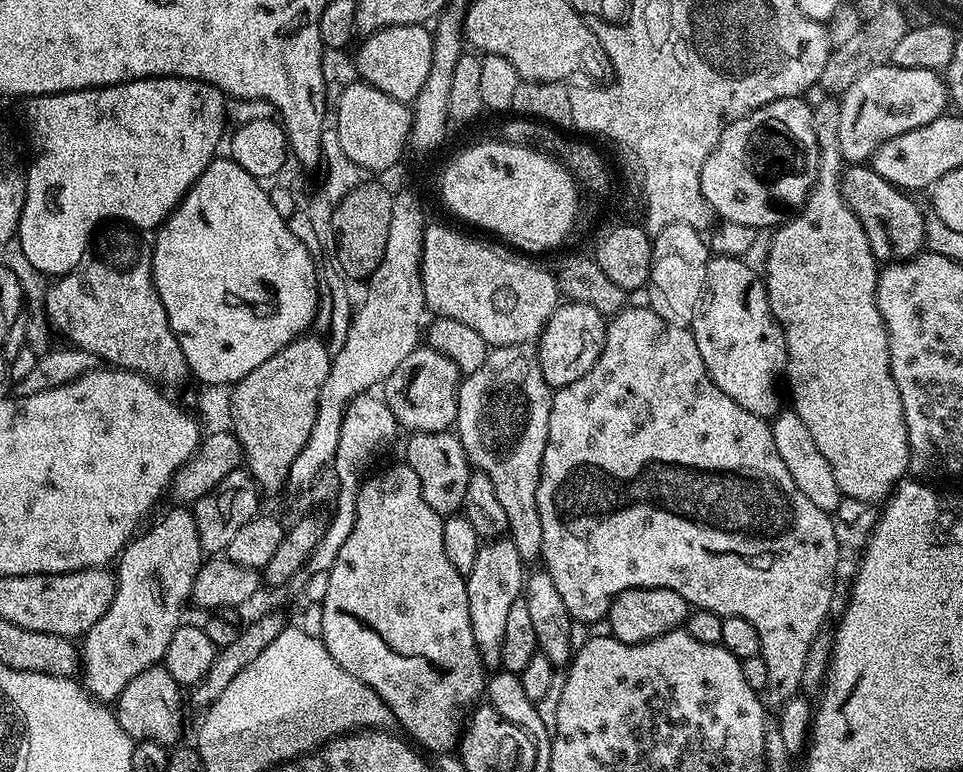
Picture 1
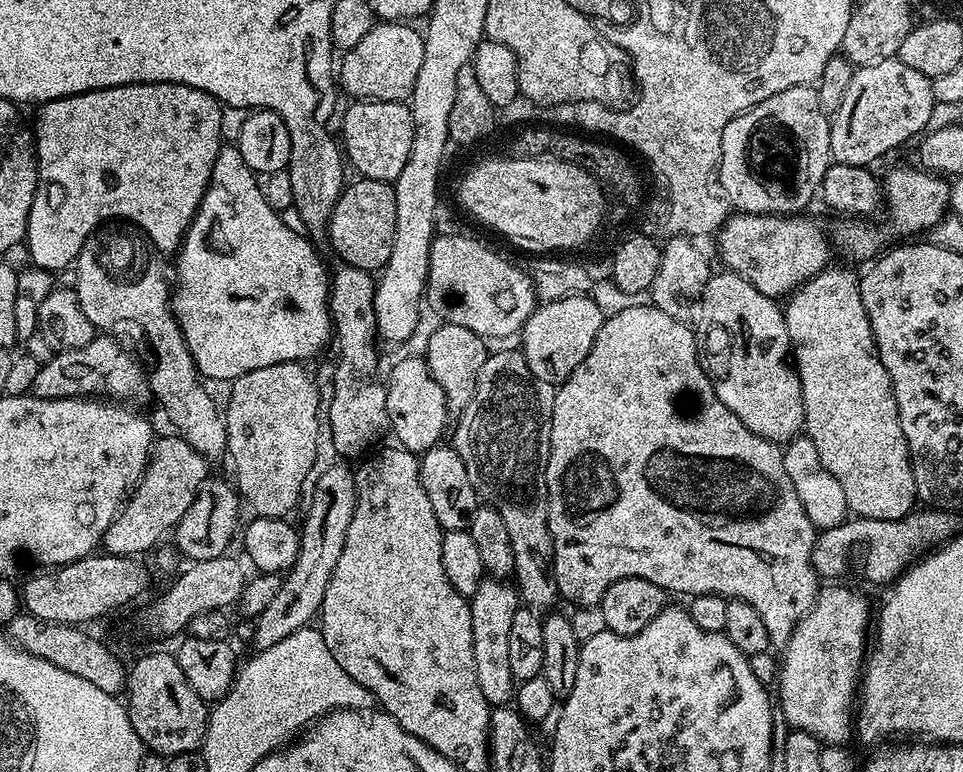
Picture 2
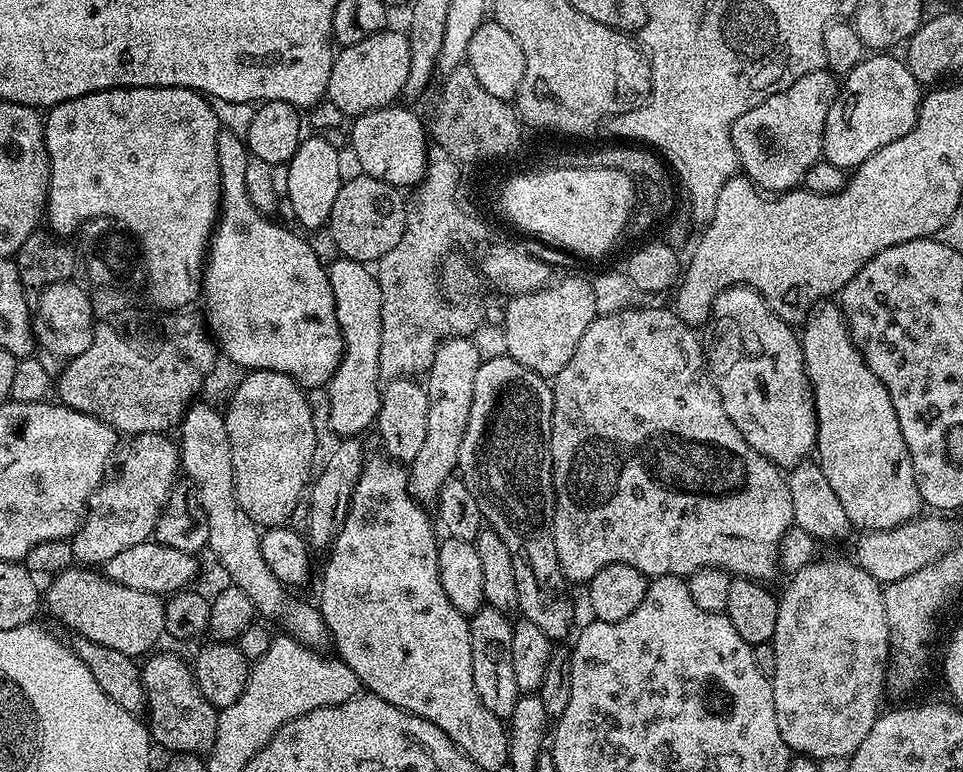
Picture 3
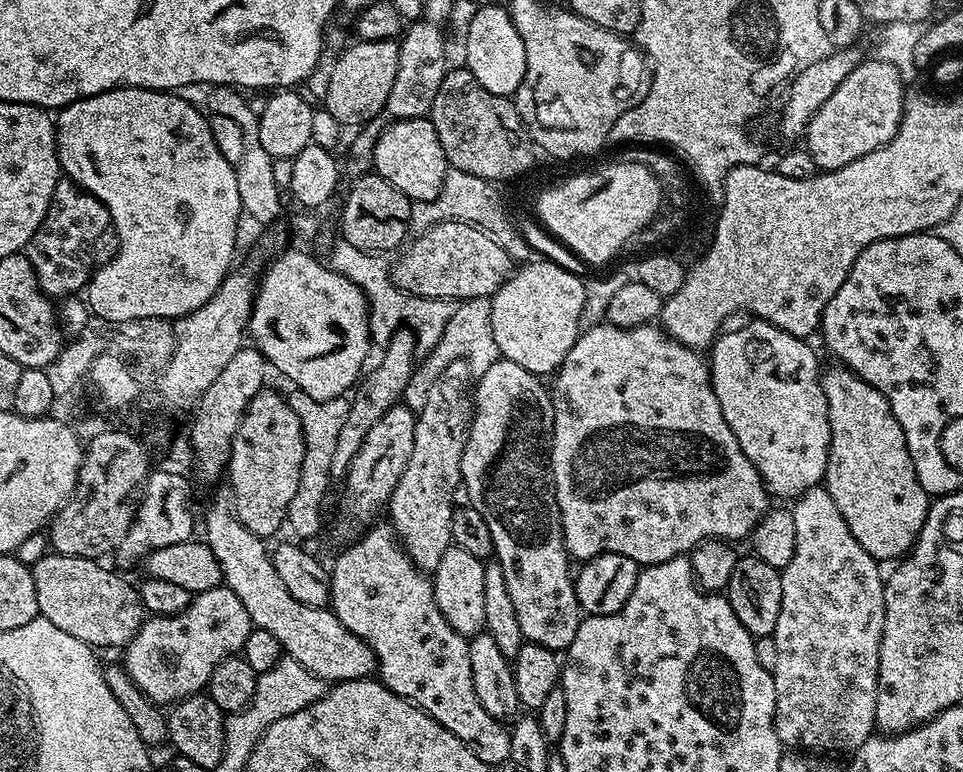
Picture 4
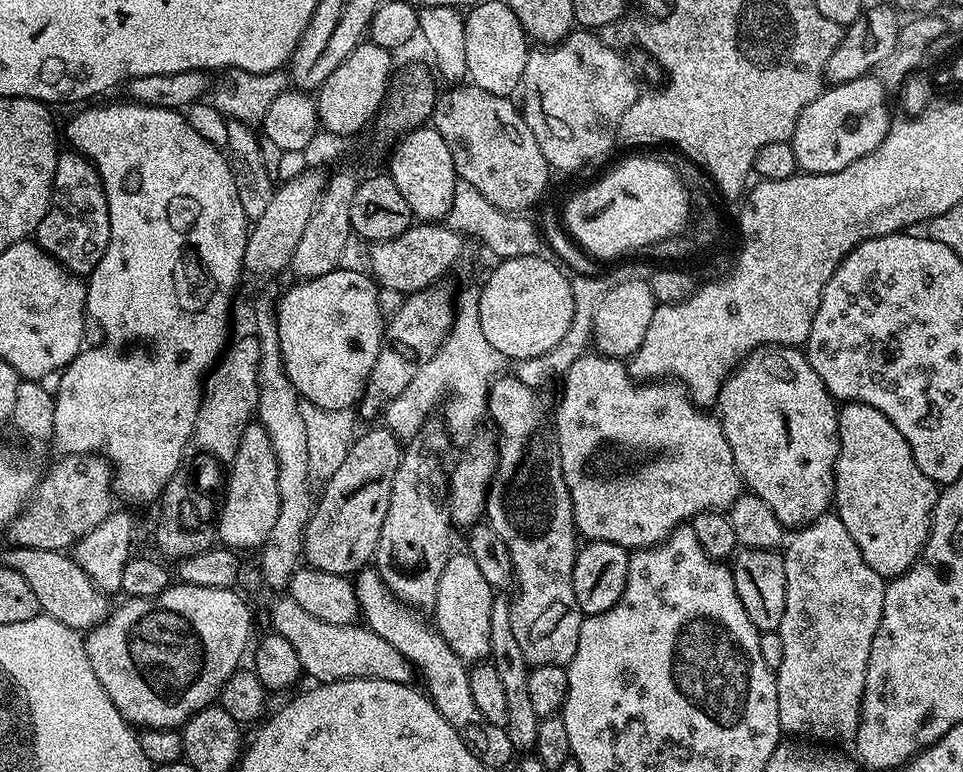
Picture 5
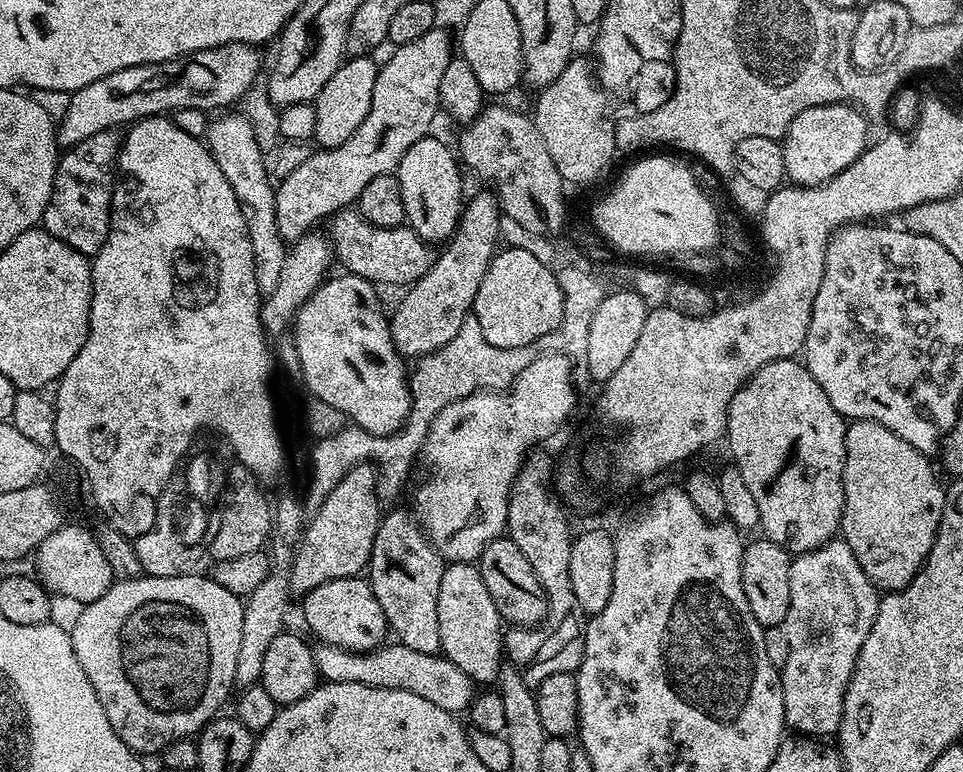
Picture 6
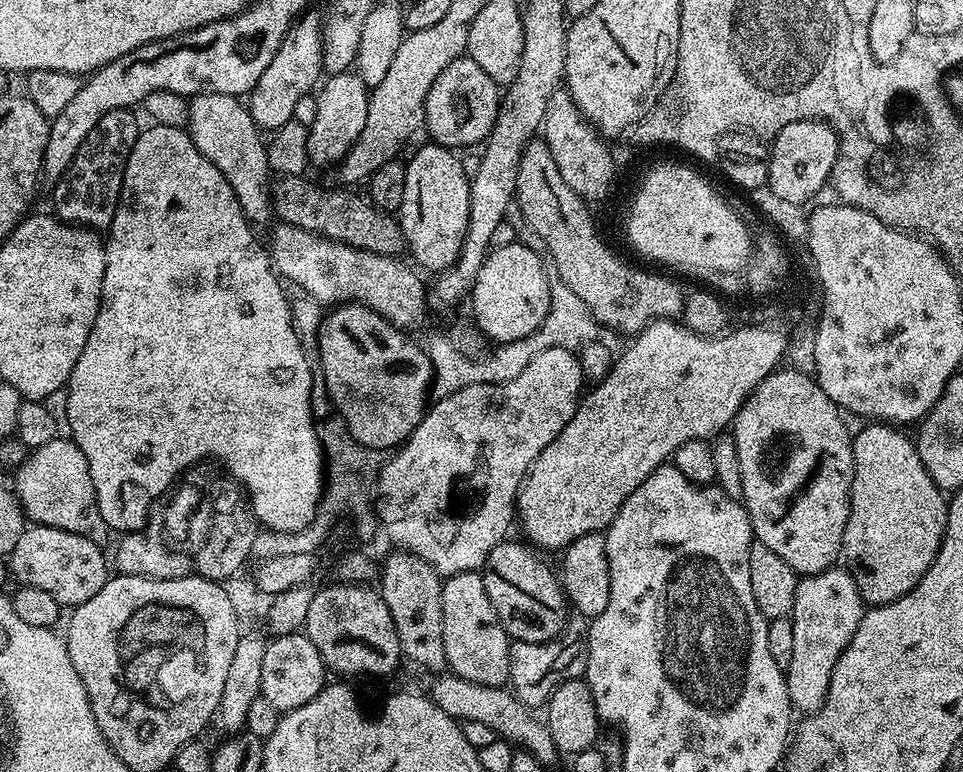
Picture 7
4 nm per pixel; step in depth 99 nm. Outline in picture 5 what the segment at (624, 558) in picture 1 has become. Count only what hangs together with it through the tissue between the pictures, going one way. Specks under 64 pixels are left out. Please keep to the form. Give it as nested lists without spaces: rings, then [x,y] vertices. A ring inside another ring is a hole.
[[[585,354],[578,358],[578,362],[574,362],[574,366],[570,366],[568,372],[563,373],[564,389],[560,392],[560,405],[554,410],[554,431],[556,433],[556,445],[560,451],[560,461],[562,462],[562,478],[566,482],[566,490],[570,490],[570,502],[572,503],[572,513],[574,514],[574,522],[576,523],[576,531],[585,541],[597,540],[598,542],[614,542],[621,544],[624,548],[635,550],[637,548],[653,548],[656,544],[661,544],[675,528],[687,525],[694,517],[703,512],[724,512],[732,507],[736,499],[742,495],[742,481],[738,470],[734,466],[734,456],[730,454],[730,442],[726,442],[726,434],[724,427],[720,425],[719,419],[715,415],[709,414],[705,409],[696,405],[692,400],[687,388],[679,382],[637,382],[631,371],[626,367],[623,359],[603,356],[599,354]]]

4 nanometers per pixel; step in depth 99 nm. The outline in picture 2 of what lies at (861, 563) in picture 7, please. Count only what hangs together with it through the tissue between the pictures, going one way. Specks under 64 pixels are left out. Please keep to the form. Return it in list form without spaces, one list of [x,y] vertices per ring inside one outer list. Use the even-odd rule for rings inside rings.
[[[829,266],[800,285],[787,297],[786,303],[788,305],[782,308],[782,322],[788,331],[788,341],[792,343],[794,367],[802,386],[803,431],[818,449],[822,466],[838,478],[846,493],[849,513],[879,520],[897,520],[907,516],[918,504],[912,458],[906,434],[902,434],[892,379],[890,374],[886,374],[886,366],[882,366],[874,334],[870,330],[870,318],[866,318],[866,310],[862,306],[857,273],[848,268]]]

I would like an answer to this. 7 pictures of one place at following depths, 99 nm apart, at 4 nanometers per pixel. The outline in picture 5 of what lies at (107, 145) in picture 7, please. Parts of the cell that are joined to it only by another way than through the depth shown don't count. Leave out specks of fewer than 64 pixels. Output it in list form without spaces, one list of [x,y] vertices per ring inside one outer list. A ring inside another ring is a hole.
[[[75,150],[61,151],[56,157],[52,204],[36,227],[34,239],[46,254],[50,254],[68,271],[81,278],[91,275],[102,262],[110,238],[110,210],[102,178],[92,161]]]

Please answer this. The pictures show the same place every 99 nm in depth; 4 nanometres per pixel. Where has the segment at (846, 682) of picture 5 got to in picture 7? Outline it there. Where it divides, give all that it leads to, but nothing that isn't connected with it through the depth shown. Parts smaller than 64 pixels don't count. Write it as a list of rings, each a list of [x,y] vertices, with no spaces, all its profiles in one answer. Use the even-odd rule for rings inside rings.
[[[830,566],[825,572],[805,576],[797,583],[790,613],[794,626],[794,655],[786,670],[793,709],[812,710],[824,699],[834,666],[842,650],[846,650],[854,630],[858,630],[858,622],[865,611],[865,602],[847,567]]]

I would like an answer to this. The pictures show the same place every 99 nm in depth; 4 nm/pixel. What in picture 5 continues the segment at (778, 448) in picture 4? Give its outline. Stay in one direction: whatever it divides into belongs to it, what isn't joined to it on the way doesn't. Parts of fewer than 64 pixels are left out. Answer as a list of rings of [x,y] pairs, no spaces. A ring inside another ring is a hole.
[[[765,346],[755,348],[748,354],[744,360],[741,360],[735,368],[732,369],[731,376],[724,381],[724,387],[720,390],[720,399],[718,401],[718,419],[720,425],[724,427],[726,442],[730,442],[730,454],[734,456],[734,466],[738,470],[743,487],[751,495],[762,498],[766,506],[774,512],[774,518],[783,524],[785,529],[795,530],[803,528],[812,520],[825,515],[830,508],[830,493],[833,491],[836,483],[836,449],[838,447],[838,437],[836,435],[836,417],[838,408],[835,403],[830,402],[827,388],[823,387],[818,378],[818,374],[812,372],[812,368],[807,364],[805,357],[801,355],[799,347],[792,346]]]

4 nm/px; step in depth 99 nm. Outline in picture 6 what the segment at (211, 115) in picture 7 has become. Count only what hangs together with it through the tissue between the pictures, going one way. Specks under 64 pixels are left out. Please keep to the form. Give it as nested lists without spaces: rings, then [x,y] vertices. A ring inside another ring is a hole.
[[[225,113],[224,117],[209,123],[205,141],[218,163],[218,168],[225,175],[235,197],[238,198],[242,218],[245,219],[247,236],[254,251],[255,281],[261,295],[267,296],[278,284],[280,271],[287,256],[286,242],[277,232],[277,202],[275,185],[270,182],[270,170],[264,164],[265,153],[262,153],[250,121],[242,114]]]

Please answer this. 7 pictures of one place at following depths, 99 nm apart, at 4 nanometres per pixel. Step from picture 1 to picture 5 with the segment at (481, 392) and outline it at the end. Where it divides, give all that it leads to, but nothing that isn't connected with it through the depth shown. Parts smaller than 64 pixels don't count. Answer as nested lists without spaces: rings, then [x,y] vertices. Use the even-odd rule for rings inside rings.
[[[501,374],[492,381],[488,389],[488,406],[486,409],[487,419],[492,419],[496,423],[496,432],[500,435],[494,444],[494,455],[496,458],[496,469],[492,471],[492,483],[488,485],[488,503],[486,505],[486,523],[506,542],[506,550],[510,554],[512,563],[512,574],[514,577],[514,589],[516,597],[513,595],[510,600],[510,626],[514,629],[514,638],[518,641],[518,647],[522,650],[522,658],[532,668],[538,666],[558,666],[567,665],[574,658],[574,650],[578,650],[578,634],[582,630],[584,621],[584,611],[578,606],[578,598],[574,598],[574,562],[578,551],[578,533],[574,514],[572,513],[572,503],[570,502],[570,490],[566,490],[566,482],[562,478],[562,462],[560,461],[560,451],[556,445],[556,433],[550,414],[544,410],[544,404],[539,400],[537,389],[524,384],[515,374]]]

